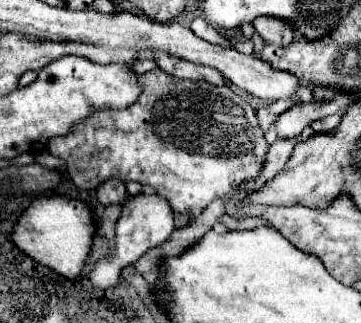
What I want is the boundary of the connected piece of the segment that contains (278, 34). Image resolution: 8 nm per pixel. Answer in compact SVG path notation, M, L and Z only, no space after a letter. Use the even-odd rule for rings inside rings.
M265 16L255 18L253 26L265 44L273 44L273 46L283 48L293 42L293 28L277 18L265 18Z

